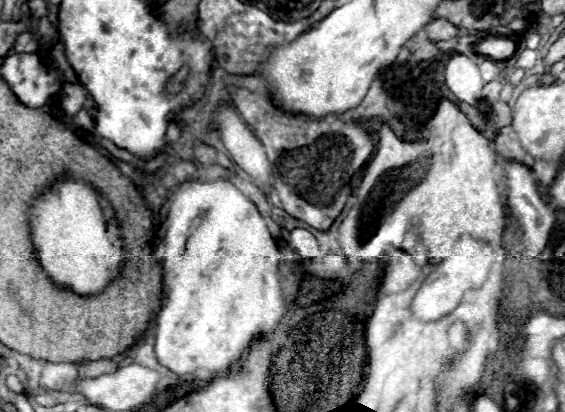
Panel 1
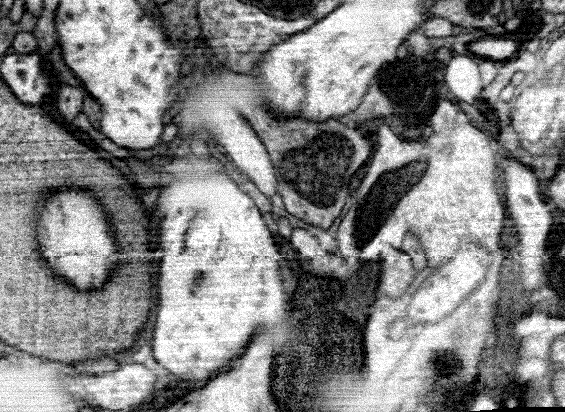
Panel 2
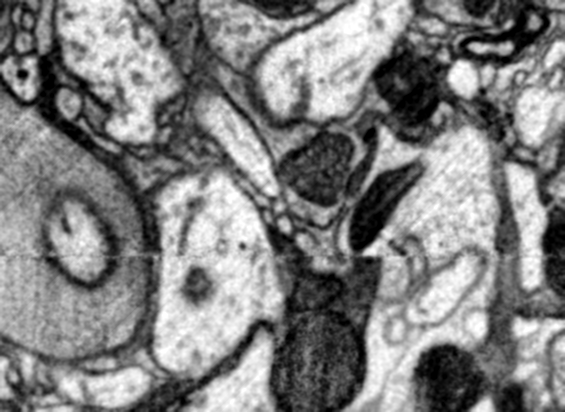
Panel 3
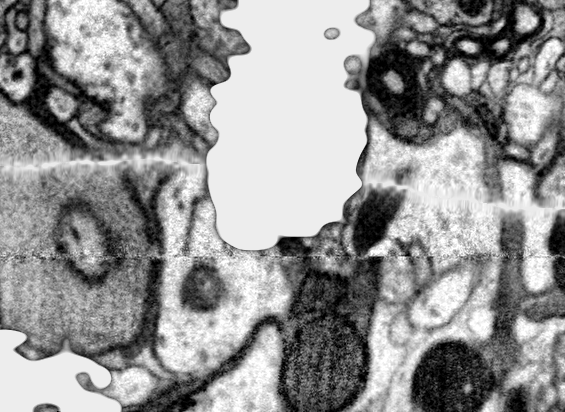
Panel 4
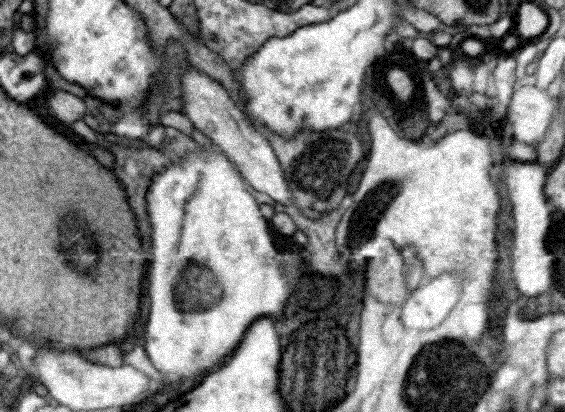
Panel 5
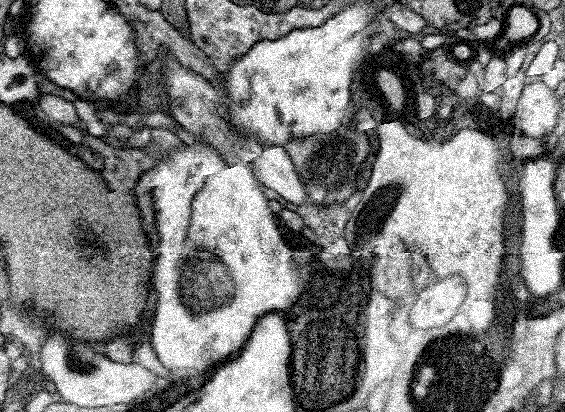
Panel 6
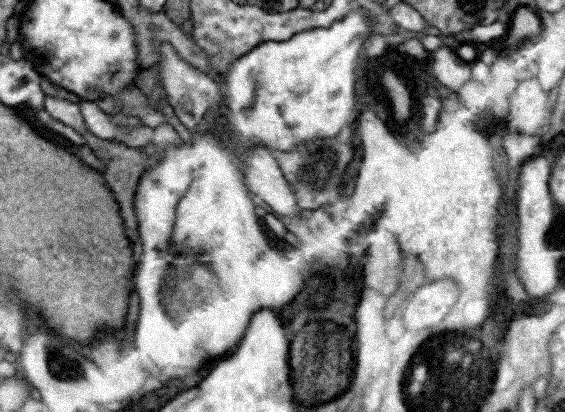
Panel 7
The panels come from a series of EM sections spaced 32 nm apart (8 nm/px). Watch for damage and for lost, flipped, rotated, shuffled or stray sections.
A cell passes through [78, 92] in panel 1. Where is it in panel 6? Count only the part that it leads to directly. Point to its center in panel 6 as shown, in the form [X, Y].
[59, 111]

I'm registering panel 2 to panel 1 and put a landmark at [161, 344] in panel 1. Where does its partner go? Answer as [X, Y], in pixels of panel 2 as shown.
[161, 344]

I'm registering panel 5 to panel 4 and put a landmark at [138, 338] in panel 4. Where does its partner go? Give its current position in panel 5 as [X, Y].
[132, 338]

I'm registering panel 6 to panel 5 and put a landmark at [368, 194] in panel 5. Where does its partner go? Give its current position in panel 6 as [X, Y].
[377, 191]

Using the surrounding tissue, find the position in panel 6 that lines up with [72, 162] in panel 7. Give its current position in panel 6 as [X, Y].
[68, 161]

